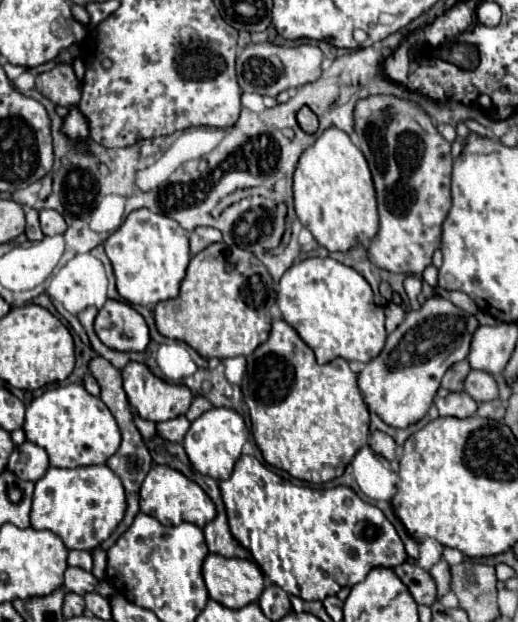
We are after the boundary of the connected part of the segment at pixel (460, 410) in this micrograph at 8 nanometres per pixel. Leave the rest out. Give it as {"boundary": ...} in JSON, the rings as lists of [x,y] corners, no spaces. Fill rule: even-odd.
{"boundary":[[[450,393],[448,397],[436,397],[434,403],[442,417],[458,417],[458,419],[472,417],[478,407],[478,403],[466,393]]]}

